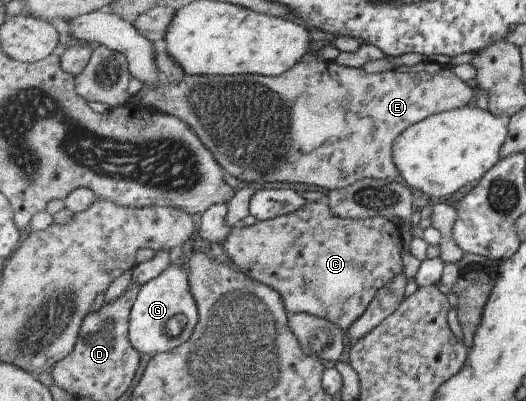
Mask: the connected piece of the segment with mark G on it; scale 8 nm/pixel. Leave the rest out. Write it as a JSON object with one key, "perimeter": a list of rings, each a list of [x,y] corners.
{"perimeter":[[[175,255],[155,278],[142,286],[134,302],[130,316],[130,337],[136,351],[154,356],[160,352],[170,351],[186,343],[200,321],[199,303],[196,301],[192,287],[189,285],[187,271],[182,264],[172,264]]]}

